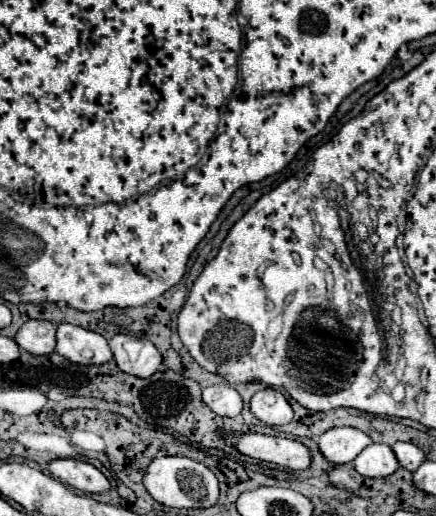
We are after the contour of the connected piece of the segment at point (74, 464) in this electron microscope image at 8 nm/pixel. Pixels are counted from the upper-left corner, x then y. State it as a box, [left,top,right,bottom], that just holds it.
[47,459,109,493]

